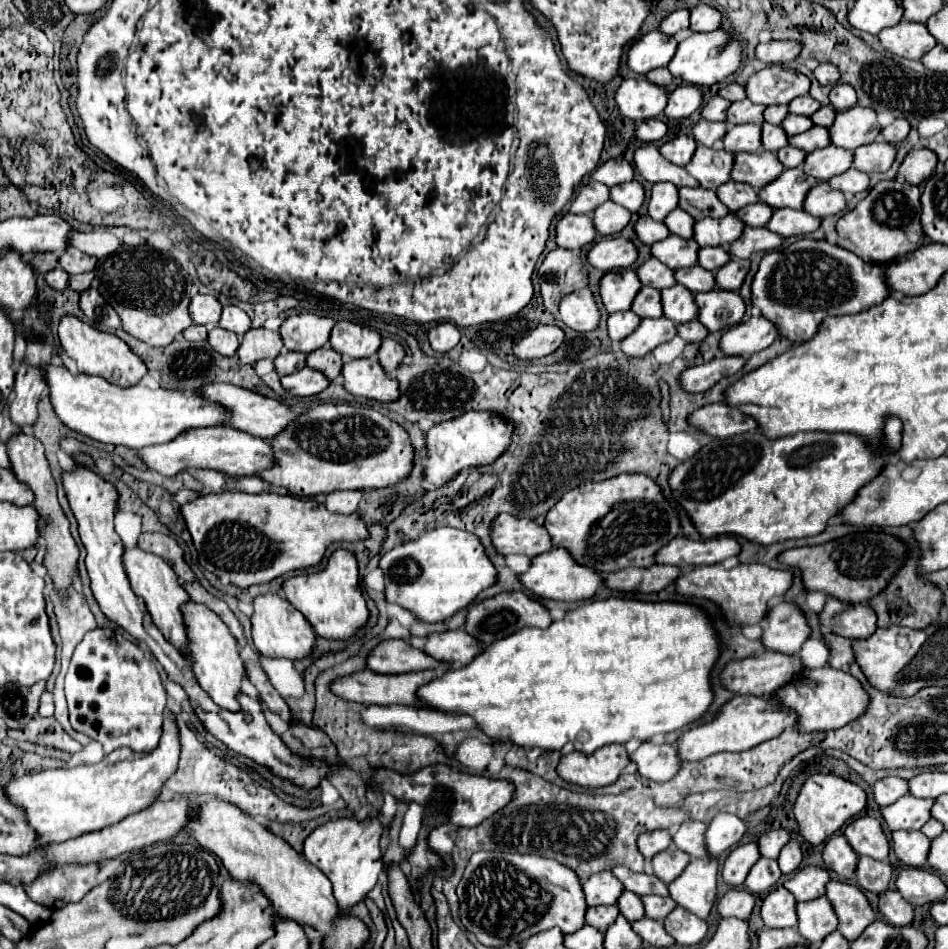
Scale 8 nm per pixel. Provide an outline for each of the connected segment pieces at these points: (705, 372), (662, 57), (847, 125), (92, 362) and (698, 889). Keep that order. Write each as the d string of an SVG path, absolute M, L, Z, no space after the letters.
M718 356L706 364L692 366L682 372L680 384L686 392L706 392L710 390L718 380L734 376L742 366L746 364L744 358L740 356Z
M660 30L648 32L646 36L638 38L628 50L628 66L636 74L646 74L654 68L668 66L668 62L676 54L676 48L678 42L674 40L674 36L668 36Z
M852 106L836 114L836 120L830 128L830 138L832 138L832 144L840 148L856 150L862 144L870 144L878 140L880 130L882 126L876 118L876 110Z
M62 318L60 326L58 326L58 334L60 334L60 346L76 362L78 372L82 372L82 374L102 376L104 380L108 380L110 384L116 384L116 386L136 386L148 374L146 364L130 350L128 344L124 344L114 334L100 332L100 330L84 324L78 318Z
M694 858L684 872L668 884L670 896L678 906L694 912L698 918L706 918L716 902L716 858Z

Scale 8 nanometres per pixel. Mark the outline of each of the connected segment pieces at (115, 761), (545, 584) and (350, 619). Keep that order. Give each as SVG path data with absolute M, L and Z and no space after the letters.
M168 712L164 718L160 744L152 752L142 754L128 748L118 748L92 766L54 768L26 774L12 780L6 786L6 792L12 802L26 810L28 822L38 832L42 844L66 842L78 838L80 834L112 826L124 820L128 814L146 810L152 802L156 802L166 780L178 770L180 750L182 744L176 716Z
M554 548L550 552L544 552L532 558L530 570L520 574L520 580L528 590L538 594L540 598L552 598L552 600L564 600L564 602L590 600L604 586L602 574L590 566L578 564L566 548Z
M336 550L328 566L320 572L314 574L304 574L304 576L294 576L284 582L284 592L288 602L296 610L300 610L306 620L312 624L314 632L320 638L326 640L348 640L358 632L370 618L370 610L366 606L366 598L360 588L360 578L358 578L358 562L352 552L348 550Z

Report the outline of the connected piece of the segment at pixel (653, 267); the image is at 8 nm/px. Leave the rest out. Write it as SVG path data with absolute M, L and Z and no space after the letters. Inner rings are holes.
M650 258L648 262L644 262L636 270L636 274L638 274L638 278L644 286L652 286L652 288L658 288L658 290L664 290L668 286L654 286L654 284L676 284L674 272L656 258Z

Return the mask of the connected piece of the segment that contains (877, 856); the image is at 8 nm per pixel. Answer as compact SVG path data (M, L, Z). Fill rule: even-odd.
M860 816L844 828L844 836L860 856L874 860L888 860L890 842L882 830L882 824L874 816Z

